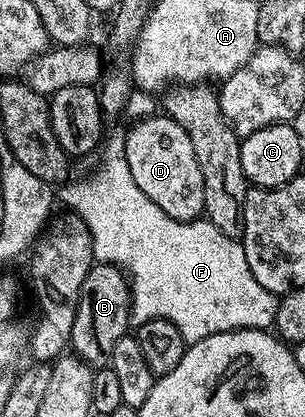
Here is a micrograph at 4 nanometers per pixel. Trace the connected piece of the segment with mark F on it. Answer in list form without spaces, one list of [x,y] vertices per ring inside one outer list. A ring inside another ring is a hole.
[[[114,131],[105,136],[104,142],[100,147],[102,153],[102,164],[98,167],[94,179],[90,179],[87,183],[70,183],[67,182],[61,188],[60,199],[67,203],[69,210],[73,214],[82,219],[87,227],[88,233],[91,235],[91,247],[94,259],[98,263],[112,263],[115,267],[122,270],[130,285],[130,321],[131,324],[137,325],[147,323],[153,319],[163,319],[176,327],[181,333],[182,339],[187,345],[200,341],[204,337],[212,337],[216,333],[224,333],[225,331],[260,331],[270,329],[274,326],[274,318],[276,317],[276,309],[278,308],[279,296],[272,294],[268,289],[264,289],[264,285],[260,285],[260,281],[256,281],[256,277],[252,277],[252,269],[248,269],[248,257],[244,257],[244,249],[239,240],[232,237],[224,237],[224,233],[220,233],[220,229],[216,229],[216,225],[212,225],[209,219],[203,217],[193,219],[185,223],[184,221],[176,221],[172,217],[168,217],[168,213],[164,213],[164,209],[160,209],[160,205],[156,205],[148,197],[148,193],[144,193],[144,189],[140,189],[140,185],[136,185],[136,181],[132,181],[132,169],[128,169],[128,153],[126,152],[126,131]]]

